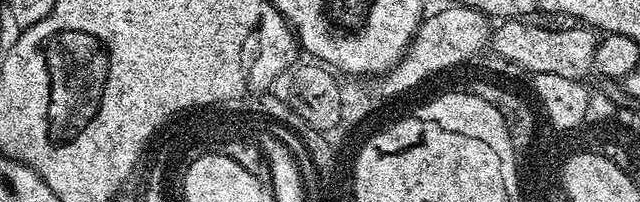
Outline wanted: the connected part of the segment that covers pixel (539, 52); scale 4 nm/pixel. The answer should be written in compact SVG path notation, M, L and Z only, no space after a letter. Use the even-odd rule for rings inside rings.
M505 19L500 22L501 25L492 30L491 49L498 53L497 57L502 62L518 64L519 67L528 73L546 73L547 75L563 75L563 79L578 79L584 69L589 67L593 69L593 60L595 59L595 47L599 40L598 34L589 27L578 27L571 31L549 31L539 23L533 23L525 19Z

